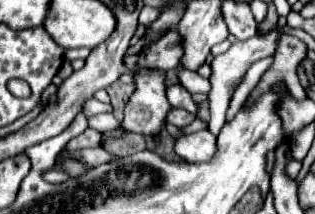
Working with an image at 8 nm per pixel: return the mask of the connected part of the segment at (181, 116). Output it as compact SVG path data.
M173 108L171 114L169 114L169 118L167 118L167 122L169 122L169 124L175 124L177 128L185 128L193 118L195 118L193 114L187 114L185 110L177 110L177 108Z

